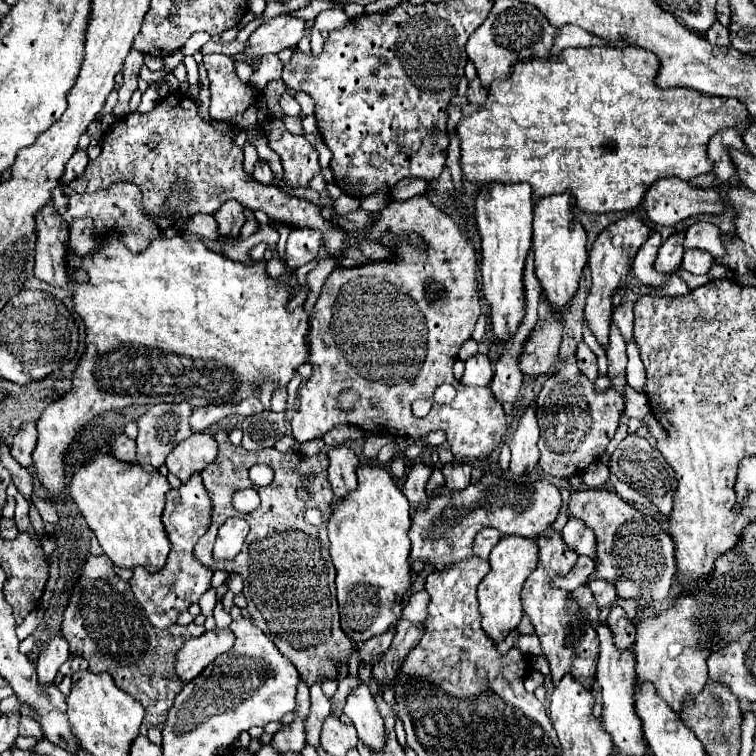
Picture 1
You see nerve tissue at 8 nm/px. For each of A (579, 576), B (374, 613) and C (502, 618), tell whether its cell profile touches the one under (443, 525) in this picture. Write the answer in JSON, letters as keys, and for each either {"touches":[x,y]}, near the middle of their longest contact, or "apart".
{"A":"apart","B":{"touches":[410,540]},"C":{"touches":[519,536]}}

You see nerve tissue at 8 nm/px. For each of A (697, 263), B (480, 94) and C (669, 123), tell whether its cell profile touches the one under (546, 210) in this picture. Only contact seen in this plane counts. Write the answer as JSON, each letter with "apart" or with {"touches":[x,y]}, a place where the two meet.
{"A":"apart","B":"apart","C":{"touches":[561,193]}}

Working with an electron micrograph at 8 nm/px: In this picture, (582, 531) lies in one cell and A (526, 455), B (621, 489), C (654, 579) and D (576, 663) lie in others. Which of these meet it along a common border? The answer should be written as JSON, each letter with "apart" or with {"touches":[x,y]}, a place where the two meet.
{"A":"apart","B":"apart","C":{"touches":[591,530]},"D":{"touches":[568,545]}}

